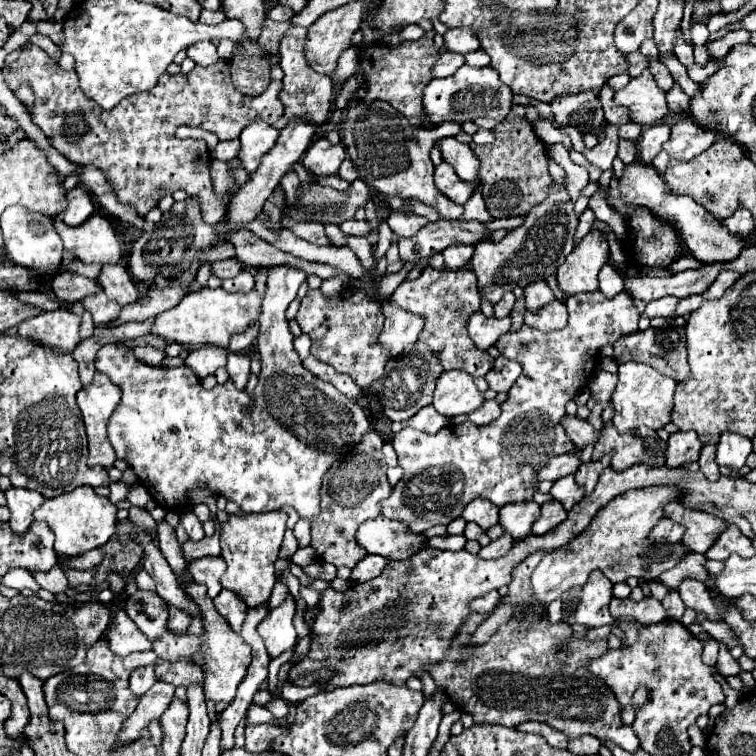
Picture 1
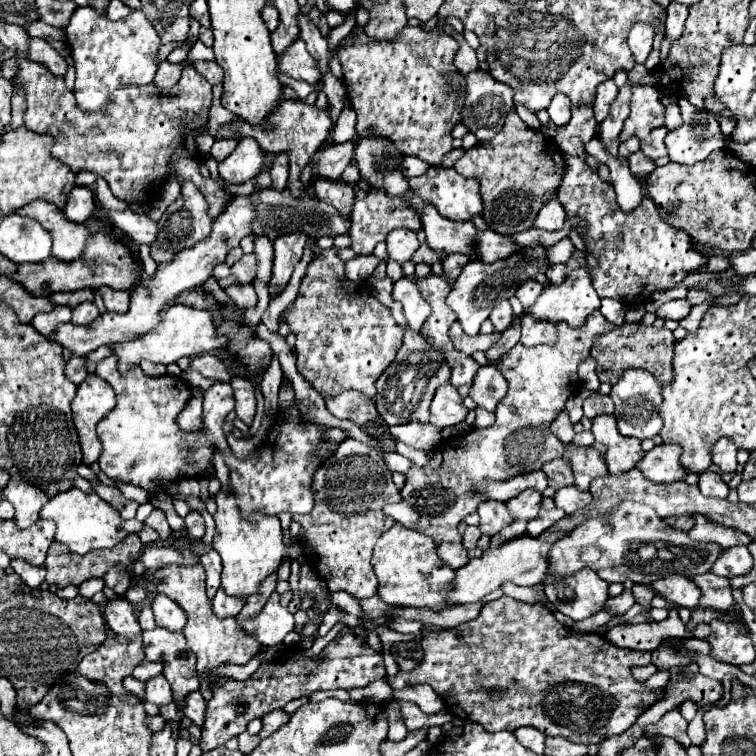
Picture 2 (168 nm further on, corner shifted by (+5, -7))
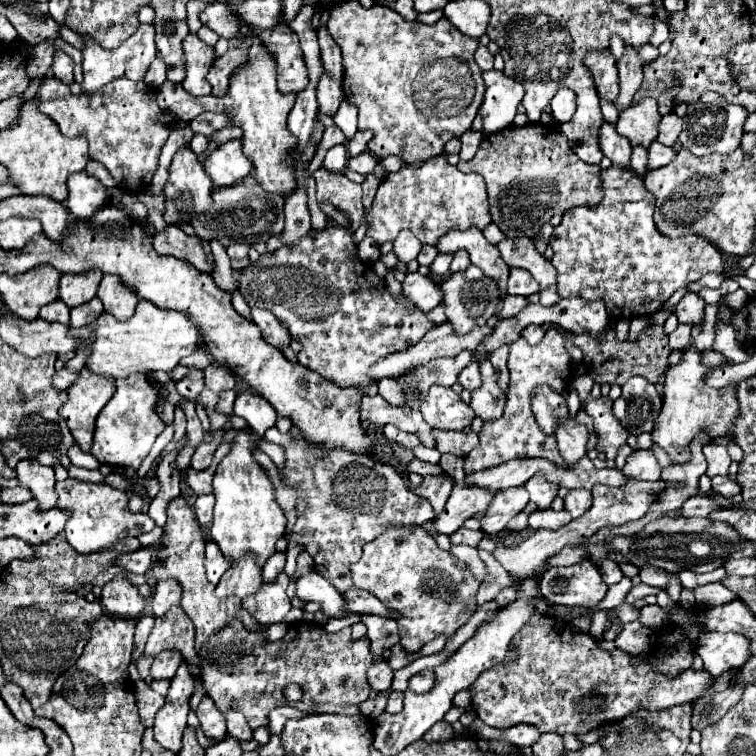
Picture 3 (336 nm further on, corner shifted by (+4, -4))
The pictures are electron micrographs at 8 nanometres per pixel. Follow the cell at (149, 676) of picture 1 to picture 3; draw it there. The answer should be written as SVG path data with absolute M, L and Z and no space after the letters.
M171 607L167 615L155 621L155 627L145 647L145 655L157 657L165 649L175 649L181 651L185 660L191 665L201 667L197 651L193 649L193 639L195 639L195 629L189 617L185 617L181 607Z

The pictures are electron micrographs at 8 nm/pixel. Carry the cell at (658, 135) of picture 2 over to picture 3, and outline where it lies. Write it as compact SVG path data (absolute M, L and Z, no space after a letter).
M669 113L669 115L661 117L657 141L663 143L663 145L667 145L667 147L673 147L675 141L677 141L677 137L679 137L679 133L681 133L681 125L683 125L683 121L675 113Z

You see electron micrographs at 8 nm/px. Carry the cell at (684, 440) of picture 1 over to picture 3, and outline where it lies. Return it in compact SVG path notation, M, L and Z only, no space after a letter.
M639 449L627 457L623 473L627 477L635 477L635 479L643 479L643 481L659 481L661 465L659 465L653 449Z

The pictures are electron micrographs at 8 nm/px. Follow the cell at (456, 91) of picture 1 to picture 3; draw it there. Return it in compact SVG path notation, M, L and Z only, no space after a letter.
M495 69L485 71L483 81L485 99L481 103L479 115L483 119L483 135L491 135L513 123L517 105L523 99L523 85Z

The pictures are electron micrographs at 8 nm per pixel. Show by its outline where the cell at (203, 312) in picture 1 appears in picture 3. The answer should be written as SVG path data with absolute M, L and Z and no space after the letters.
M139 301L137 311L129 321L117 321L113 315L101 315L93 325L73 329L71 335L83 339L81 347L89 345L89 335L95 331L95 341L91 343L91 355L87 367L103 377L125 379L137 371L171 371L177 367L179 359L193 355L199 349L199 329L193 325L189 313L169 311L155 307L151 301Z

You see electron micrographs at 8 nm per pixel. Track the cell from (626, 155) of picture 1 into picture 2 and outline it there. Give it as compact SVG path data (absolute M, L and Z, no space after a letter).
M640 150L628 158L628 164L630 164L630 170L634 176L648 176L656 168L654 160L646 158Z

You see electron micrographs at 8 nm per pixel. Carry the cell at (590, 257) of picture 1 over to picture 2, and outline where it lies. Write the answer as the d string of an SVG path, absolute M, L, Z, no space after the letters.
M576 268L560 286L544 288L536 304L524 314L540 322L566 322L570 328L580 328L586 318L600 308L600 298L588 276L588 268Z

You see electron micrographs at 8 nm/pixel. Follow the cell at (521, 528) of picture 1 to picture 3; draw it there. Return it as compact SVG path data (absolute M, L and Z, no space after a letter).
M541 475L531 477L523 487L527 489L527 493L531 497L529 501L533 501L539 509L549 509L551 501L553 501L553 497L557 495L557 489L559 489L557 485L545 481Z

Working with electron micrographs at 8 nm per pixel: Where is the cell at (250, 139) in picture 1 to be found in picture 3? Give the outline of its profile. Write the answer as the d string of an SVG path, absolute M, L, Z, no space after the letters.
M233 139L221 147L217 147L205 161L205 171L211 177L213 185L227 187L243 181L251 173L253 165L243 155L243 141Z

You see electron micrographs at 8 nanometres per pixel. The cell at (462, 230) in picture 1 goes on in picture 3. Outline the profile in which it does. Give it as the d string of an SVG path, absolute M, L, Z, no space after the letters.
M507 237L505 241L497 243L497 249L509 267L519 267L519 269L529 271L541 287L549 287L549 285L557 283L555 267L551 265L551 261L547 261L543 255L539 255L539 251L533 245L533 239L529 239L529 237L509 239Z

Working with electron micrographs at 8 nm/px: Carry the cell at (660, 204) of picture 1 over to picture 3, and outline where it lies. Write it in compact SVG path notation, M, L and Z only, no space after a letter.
M603 123L599 129L599 149L605 157L609 157L613 161L613 165L629 167L631 145L625 137L617 135L615 127L609 123Z

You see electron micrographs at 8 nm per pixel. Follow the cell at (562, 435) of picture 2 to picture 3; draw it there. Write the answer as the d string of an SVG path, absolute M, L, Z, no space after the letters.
M545 385L535 391L533 413L535 413L539 427L549 435L555 435L557 425L565 425L565 421L569 419L567 403L565 403L563 395L555 393L553 389L549 389Z

